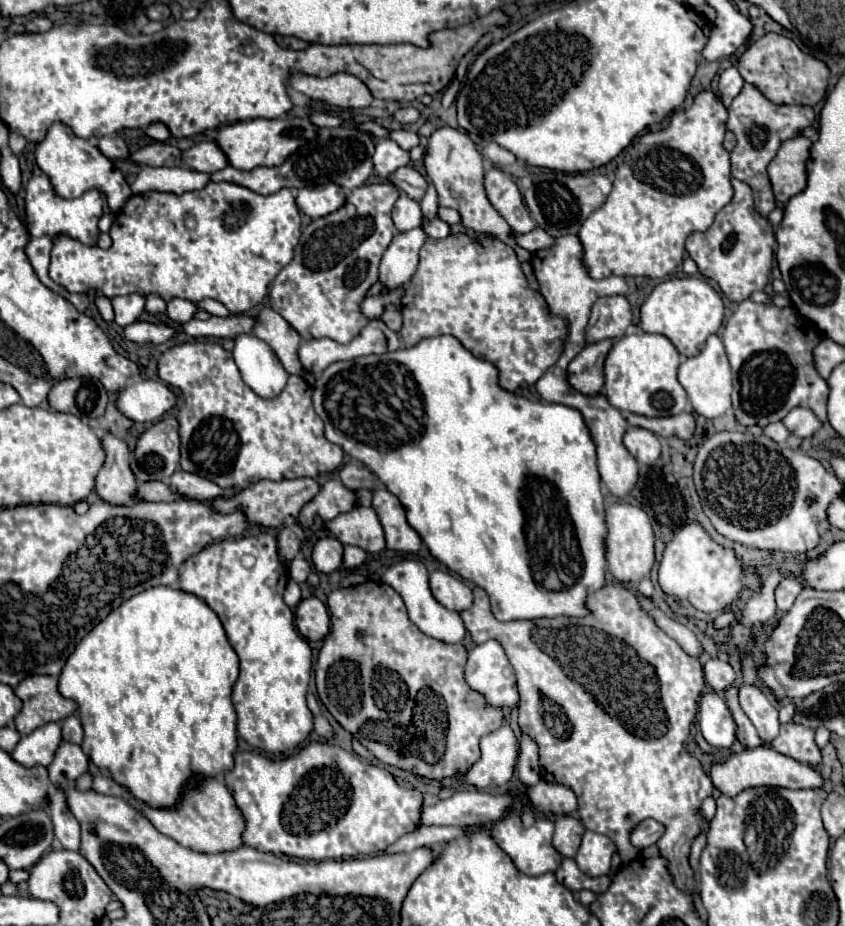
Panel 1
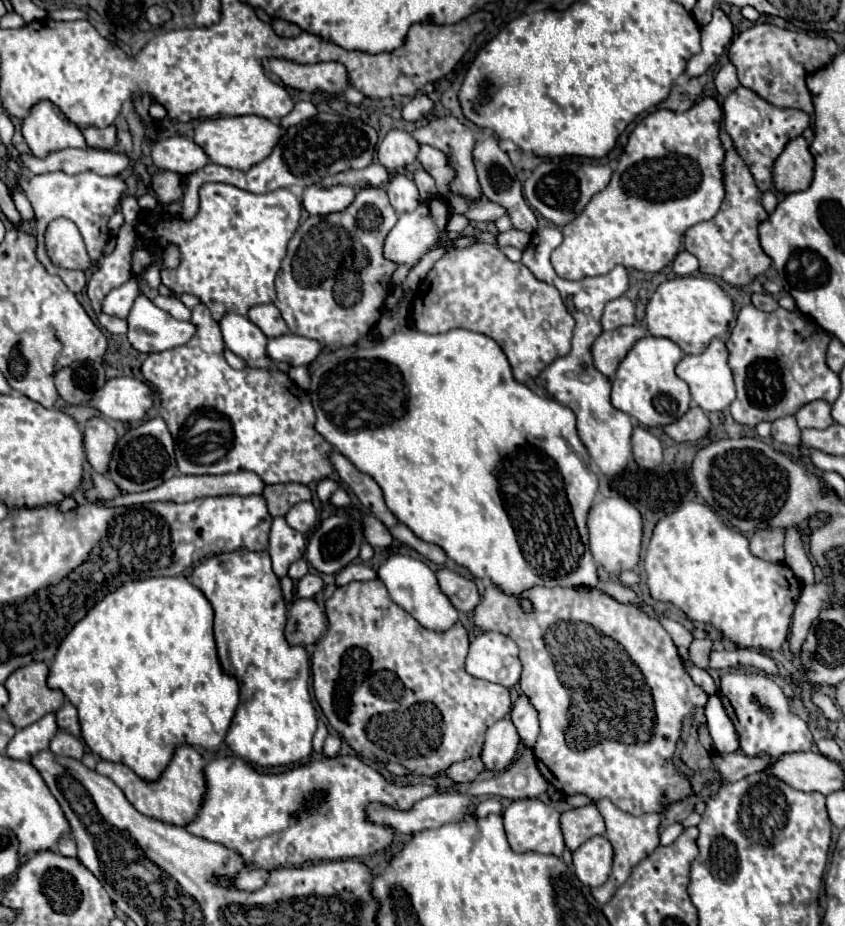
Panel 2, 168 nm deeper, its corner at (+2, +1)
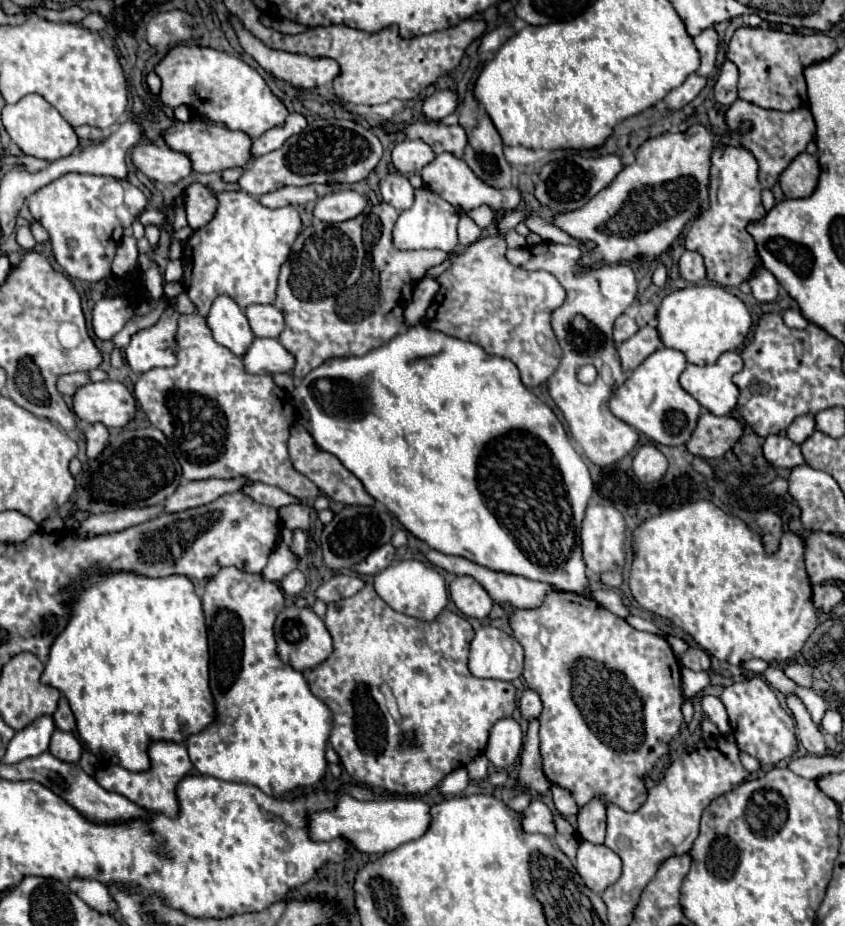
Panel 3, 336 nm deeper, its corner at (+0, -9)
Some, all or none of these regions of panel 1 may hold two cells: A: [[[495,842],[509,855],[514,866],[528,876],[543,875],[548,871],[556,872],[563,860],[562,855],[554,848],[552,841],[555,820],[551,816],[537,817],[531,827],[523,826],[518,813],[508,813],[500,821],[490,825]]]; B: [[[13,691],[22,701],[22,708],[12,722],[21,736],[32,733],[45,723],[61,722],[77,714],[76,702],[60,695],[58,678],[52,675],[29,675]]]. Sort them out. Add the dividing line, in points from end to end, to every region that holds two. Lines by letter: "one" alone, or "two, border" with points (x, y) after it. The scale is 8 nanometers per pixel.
A: one
B: one

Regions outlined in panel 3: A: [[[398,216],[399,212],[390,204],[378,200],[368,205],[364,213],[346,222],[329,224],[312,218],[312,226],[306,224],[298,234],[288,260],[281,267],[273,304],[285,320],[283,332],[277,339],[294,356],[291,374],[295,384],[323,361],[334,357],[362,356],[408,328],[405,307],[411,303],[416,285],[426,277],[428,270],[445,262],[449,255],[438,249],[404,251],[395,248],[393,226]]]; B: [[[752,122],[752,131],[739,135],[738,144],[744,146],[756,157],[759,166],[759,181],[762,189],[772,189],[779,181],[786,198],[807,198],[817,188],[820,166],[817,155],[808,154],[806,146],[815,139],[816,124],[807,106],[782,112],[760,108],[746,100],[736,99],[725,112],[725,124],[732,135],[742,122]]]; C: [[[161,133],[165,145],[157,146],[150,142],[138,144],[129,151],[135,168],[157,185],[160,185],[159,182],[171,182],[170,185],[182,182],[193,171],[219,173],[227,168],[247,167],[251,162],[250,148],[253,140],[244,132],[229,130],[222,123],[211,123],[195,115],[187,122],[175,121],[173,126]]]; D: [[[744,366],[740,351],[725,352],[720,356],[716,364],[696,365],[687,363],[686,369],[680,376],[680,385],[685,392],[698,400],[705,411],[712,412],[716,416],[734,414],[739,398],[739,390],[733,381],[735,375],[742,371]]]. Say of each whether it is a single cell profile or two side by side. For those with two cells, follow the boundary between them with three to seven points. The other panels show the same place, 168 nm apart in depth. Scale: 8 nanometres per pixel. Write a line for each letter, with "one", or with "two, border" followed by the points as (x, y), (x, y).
A: one
B: two, border (805, 151), (799, 154), (781, 172), (778, 177), (779, 180)
C: two, border (165, 144), (168, 148), (184, 154), (188, 158), (193, 170)
D: one

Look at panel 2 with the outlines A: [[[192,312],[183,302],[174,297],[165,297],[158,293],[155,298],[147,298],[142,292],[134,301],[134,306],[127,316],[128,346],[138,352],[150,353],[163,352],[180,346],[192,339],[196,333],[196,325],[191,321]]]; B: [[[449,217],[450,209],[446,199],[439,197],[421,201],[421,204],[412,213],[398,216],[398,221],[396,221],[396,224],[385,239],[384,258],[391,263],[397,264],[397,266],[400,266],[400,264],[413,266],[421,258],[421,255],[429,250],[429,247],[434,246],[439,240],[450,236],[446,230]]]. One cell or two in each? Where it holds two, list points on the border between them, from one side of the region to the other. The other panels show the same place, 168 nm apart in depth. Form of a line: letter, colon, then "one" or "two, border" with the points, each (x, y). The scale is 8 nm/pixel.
A: two, border (152, 299), (152, 302), (157, 307), (167, 311), (174, 317), (190, 321)
B: one

